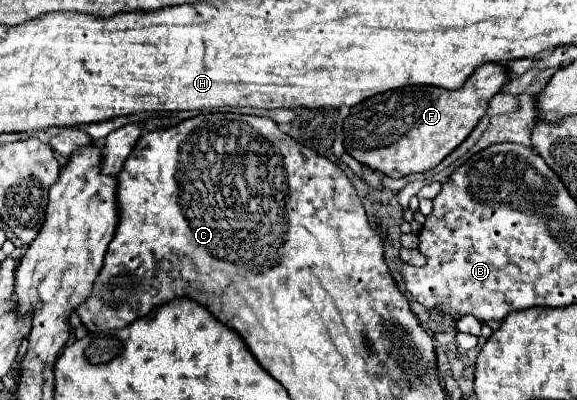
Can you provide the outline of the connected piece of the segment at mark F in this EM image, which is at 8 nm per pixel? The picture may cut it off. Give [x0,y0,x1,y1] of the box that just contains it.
[343,63,511,177]

